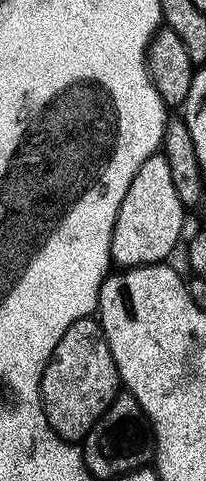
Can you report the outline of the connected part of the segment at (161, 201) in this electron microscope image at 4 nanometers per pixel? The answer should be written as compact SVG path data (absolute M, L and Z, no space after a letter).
M156 153L136 169L124 201L120 201L120 213L116 213L116 225L112 229L110 258L118 269L128 267L147 267L153 263L169 260L182 226L186 223L187 208L176 197L176 185L172 185L172 169L168 169L165 155Z

